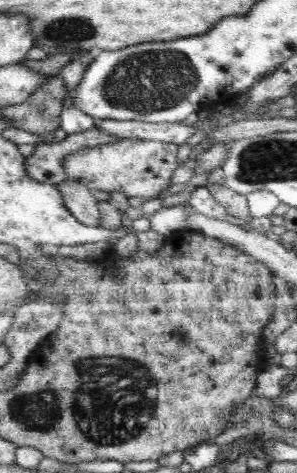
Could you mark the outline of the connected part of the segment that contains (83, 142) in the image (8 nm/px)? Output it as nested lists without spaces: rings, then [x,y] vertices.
[[[92,128],[83,132],[67,134],[65,138],[60,135],[60,141],[57,143],[50,143],[45,145],[39,145],[34,151],[32,156],[27,157],[27,171],[30,172],[30,177],[35,180],[40,180],[47,184],[60,184],[67,179],[65,169],[61,165],[65,157],[72,155],[74,152],[78,152],[80,149],[97,147],[101,144],[110,144],[118,142],[121,138],[116,137],[104,130],[98,130],[98,128]]]

